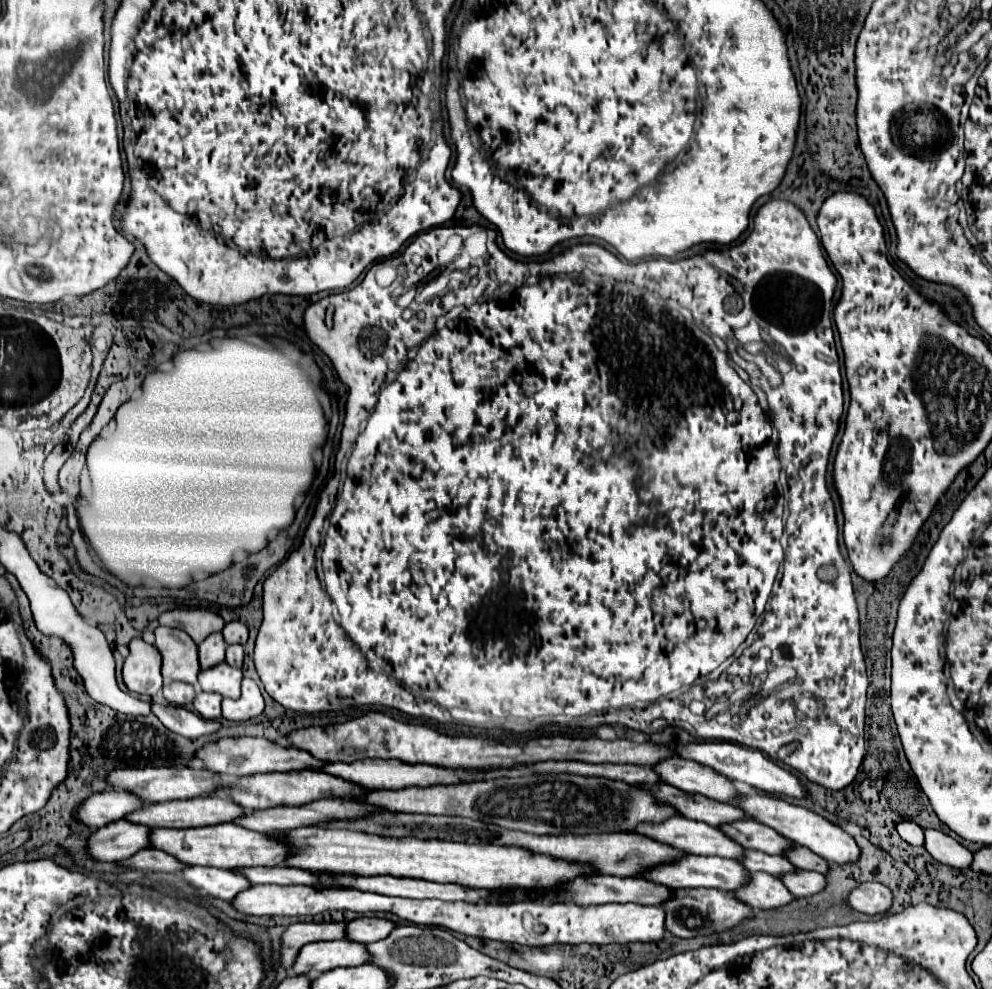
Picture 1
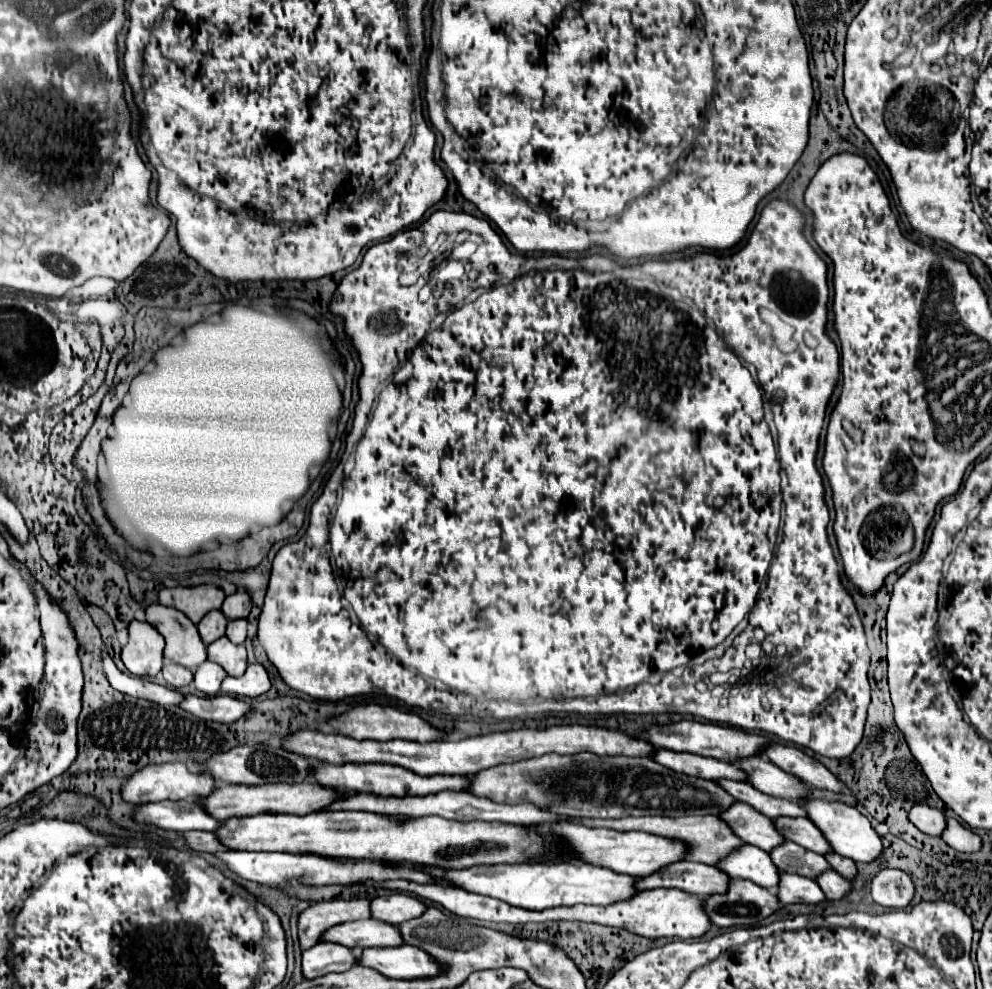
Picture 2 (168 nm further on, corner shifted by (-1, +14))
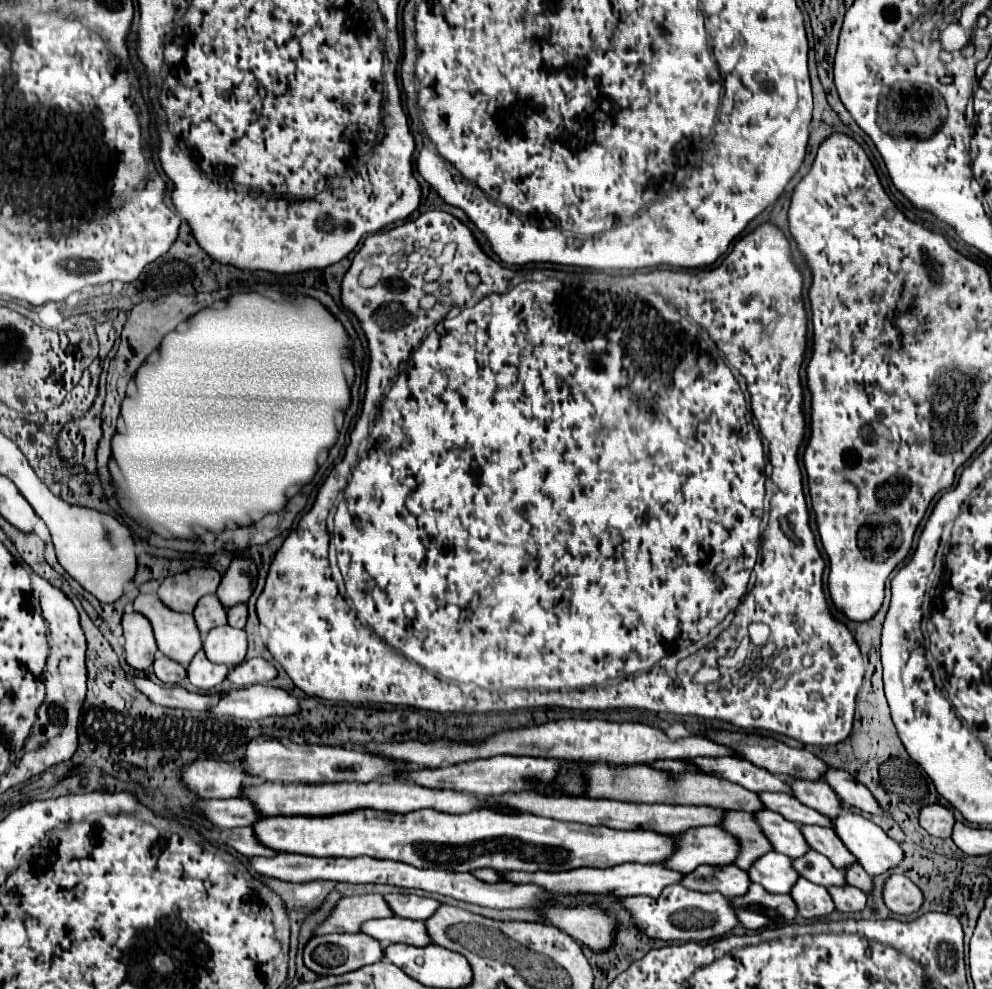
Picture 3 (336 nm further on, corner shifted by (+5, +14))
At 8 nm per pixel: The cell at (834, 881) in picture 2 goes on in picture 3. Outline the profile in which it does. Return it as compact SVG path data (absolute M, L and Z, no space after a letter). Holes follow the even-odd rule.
M844 885L844 889L832 887L828 889L828 893L832 895L836 909L842 913L858 913L866 907L866 895L852 885Z

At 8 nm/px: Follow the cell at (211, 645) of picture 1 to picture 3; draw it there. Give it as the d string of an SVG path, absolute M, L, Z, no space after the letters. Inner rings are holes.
M208 595L202 597L194 609L194 617L198 623L198 629L202 633L202 637L206 637L206 633L214 627L226 625L226 607L220 603L220 599L216 595Z

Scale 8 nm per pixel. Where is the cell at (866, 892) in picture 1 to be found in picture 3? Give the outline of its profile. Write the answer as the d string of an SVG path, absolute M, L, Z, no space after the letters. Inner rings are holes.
M892 875L884 885L884 903L898 915L910 915L920 909L924 895L906 875Z

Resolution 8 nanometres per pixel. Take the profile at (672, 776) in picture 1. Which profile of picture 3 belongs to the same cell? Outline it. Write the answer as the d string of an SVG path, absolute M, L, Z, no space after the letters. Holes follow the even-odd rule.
M792 781L792 789L796 789L798 801L804 801L804 805L824 813L826 817L834 819L842 811L840 797L824 781Z

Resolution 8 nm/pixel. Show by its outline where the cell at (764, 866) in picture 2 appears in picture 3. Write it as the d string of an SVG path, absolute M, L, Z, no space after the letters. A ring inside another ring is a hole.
M768 853L768 857L760 857L756 865L748 871L752 883L762 885L768 893L790 893L800 873L794 869L792 859L782 853Z

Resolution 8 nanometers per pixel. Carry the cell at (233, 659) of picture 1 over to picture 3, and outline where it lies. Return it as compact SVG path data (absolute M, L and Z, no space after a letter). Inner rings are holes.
M236 603L234 607L228 609L228 623L232 627L242 629L246 625L246 619L248 619L248 605L246 603Z

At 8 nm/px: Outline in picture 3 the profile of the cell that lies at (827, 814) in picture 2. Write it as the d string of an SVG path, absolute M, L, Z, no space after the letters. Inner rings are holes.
M844 811L834 821L836 835L858 857L858 863L872 877L882 875L904 861L902 847L890 839L878 825L858 813Z

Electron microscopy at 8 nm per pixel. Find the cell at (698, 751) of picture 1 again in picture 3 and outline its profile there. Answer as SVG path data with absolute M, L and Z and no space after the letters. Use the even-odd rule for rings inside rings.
M830 769L828 777L824 777L824 781L838 793L838 797L846 805L852 805L852 807L856 807L860 811L866 811L870 815L888 815L886 809L880 807L876 797L868 791L868 787L858 783L850 773Z

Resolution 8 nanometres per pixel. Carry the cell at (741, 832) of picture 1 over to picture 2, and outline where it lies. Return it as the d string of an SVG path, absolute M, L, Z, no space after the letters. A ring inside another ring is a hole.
M778 817L774 819L774 825L786 841L794 841L804 849L810 849L820 855L832 851L826 845L826 839L822 837L822 833L816 829L816 825L812 825L812 821L806 817Z

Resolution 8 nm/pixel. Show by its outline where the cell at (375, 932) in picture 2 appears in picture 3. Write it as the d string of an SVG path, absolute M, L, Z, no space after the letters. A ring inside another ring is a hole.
M402 917L376 919L376 921L368 921L368 925L364 925L362 931L368 933L370 937L376 937L378 941L386 941L386 945L390 943L408 943L416 947L432 945L424 921L412 921Z

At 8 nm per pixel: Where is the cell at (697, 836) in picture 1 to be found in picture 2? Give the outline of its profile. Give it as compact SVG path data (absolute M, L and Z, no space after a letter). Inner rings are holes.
M730 805L724 813L718 813L718 817L730 827L730 831L740 837L748 845L756 845L764 851L774 849L780 845L784 839L782 835L774 829L772 819L764 817L762 813L756 813L748 805Z

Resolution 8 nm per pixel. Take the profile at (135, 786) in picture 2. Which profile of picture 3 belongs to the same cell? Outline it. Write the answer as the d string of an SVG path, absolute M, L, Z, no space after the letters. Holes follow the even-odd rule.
M194 761L184 769L182 781L204 799L230 799L240 797L242 789L254 777L242 765L226 761Z

